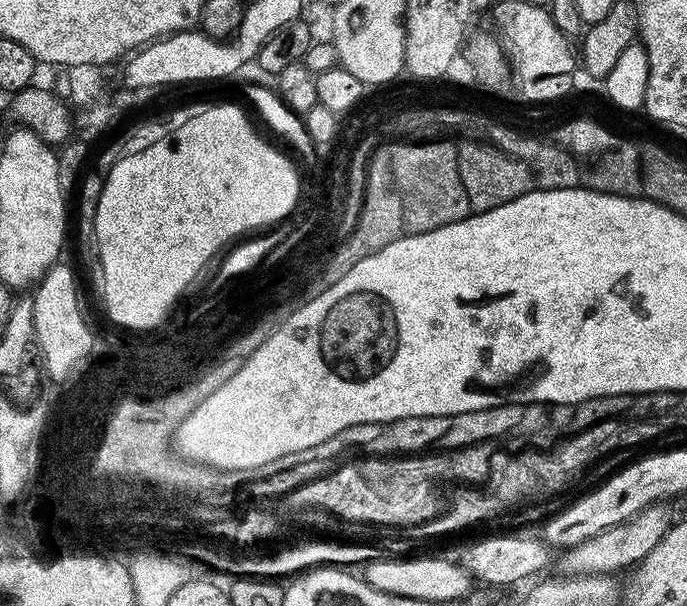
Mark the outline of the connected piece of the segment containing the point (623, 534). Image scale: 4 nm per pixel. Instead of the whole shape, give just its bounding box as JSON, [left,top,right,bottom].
[560,506,670,577]

